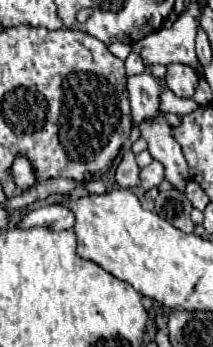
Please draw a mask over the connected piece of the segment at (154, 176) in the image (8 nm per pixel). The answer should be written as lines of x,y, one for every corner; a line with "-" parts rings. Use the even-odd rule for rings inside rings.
153,160
149,166
141,170
141,186
149,190
149,188
157,188
161,182
163,182
163,164

